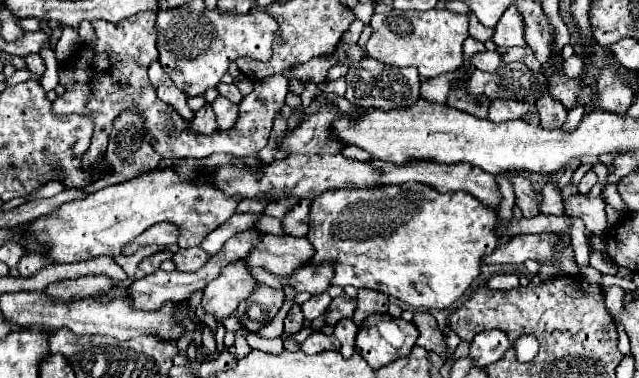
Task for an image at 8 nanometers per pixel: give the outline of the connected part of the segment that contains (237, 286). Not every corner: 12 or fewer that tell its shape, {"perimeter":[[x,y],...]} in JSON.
{"perimeter":[[244,260],[204,288],[204,312],[222,322],[256,280]]}

